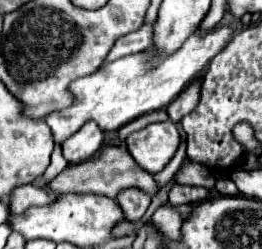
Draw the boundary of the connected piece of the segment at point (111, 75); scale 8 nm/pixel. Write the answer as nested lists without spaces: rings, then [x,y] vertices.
[[[218,27],[206,35],[196,29],[194,35],[190,35],[190,39],[186,39],[186,43],[174,55],[154,59],[152,53],[144,51],[138,55],[116,59],[96,69],[92,75],[80,77],[70,83],[68,91],[74,99],[72,105],[44,115],[42,121],[52,129],[52,137],[56,143],[62,143],[70,135],[74,135],[88,121],[96,121],[102,131],[118,131],[126,123],[146,113],[168,107],[192,79],[198,79],[202,75],[202,69],[228,45],[232,35],[232,27]]]

